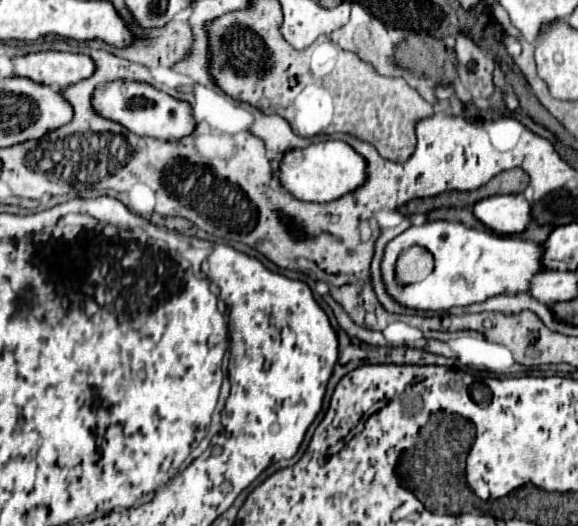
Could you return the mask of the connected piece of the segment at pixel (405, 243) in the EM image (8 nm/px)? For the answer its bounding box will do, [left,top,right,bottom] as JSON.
[382,220,544,310]

